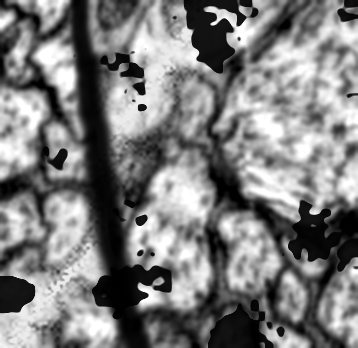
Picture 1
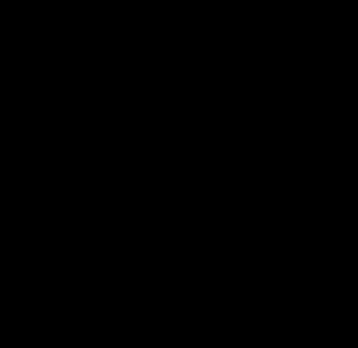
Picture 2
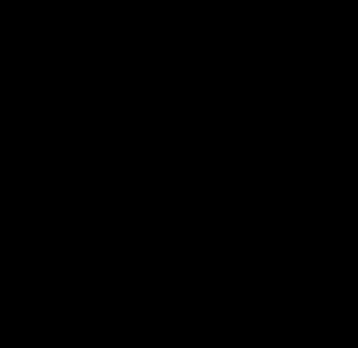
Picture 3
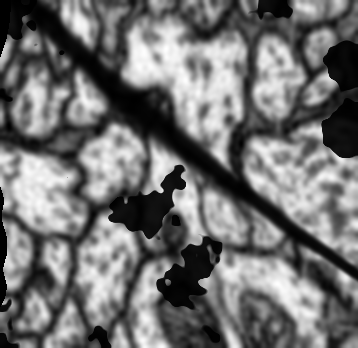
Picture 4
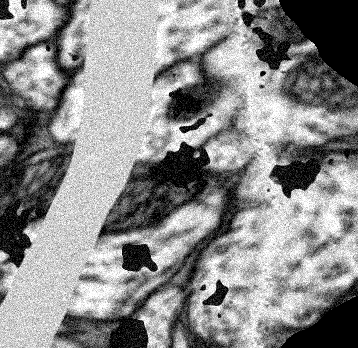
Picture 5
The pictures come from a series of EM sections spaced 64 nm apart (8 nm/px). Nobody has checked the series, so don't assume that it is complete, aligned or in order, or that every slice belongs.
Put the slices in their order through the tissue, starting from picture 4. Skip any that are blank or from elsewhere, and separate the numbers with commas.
4, 5, 1

